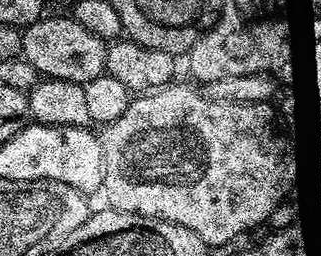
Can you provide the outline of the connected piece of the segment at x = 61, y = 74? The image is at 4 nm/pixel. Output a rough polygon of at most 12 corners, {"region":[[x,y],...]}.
{"region":[[73,16],[23,31],[22,57],[44,79],[104,77],[108,43]]}

